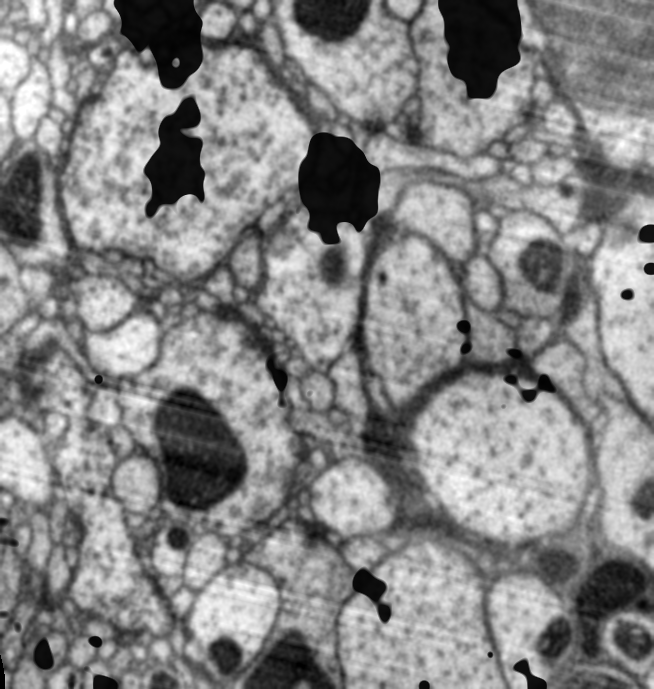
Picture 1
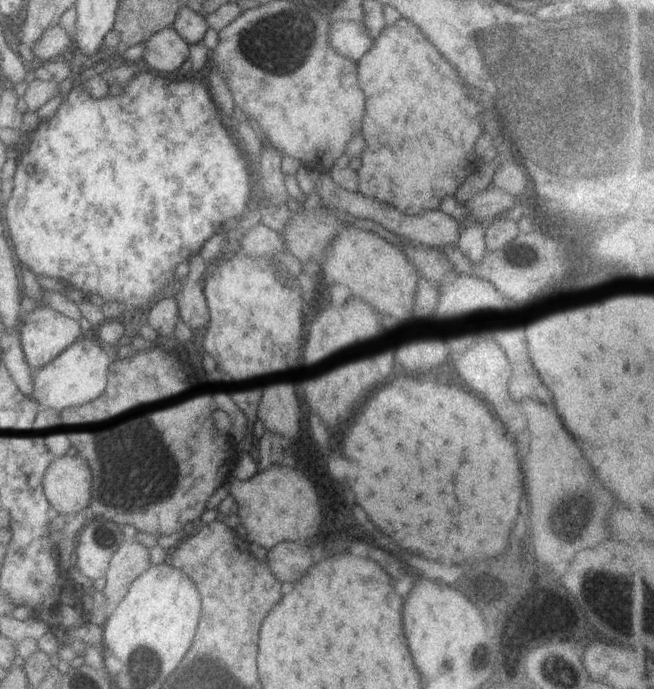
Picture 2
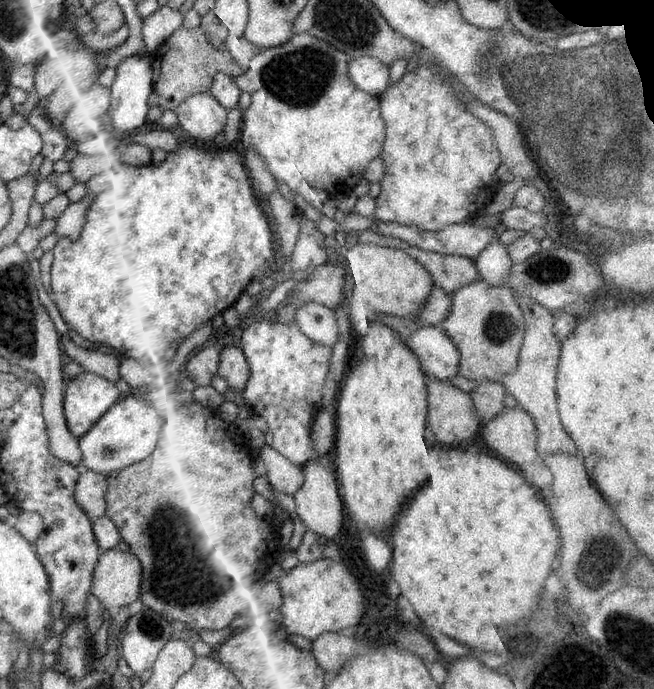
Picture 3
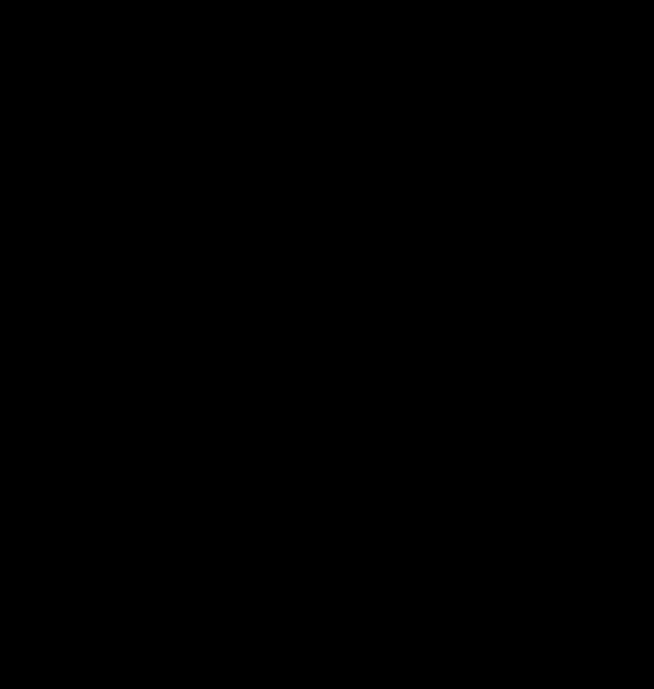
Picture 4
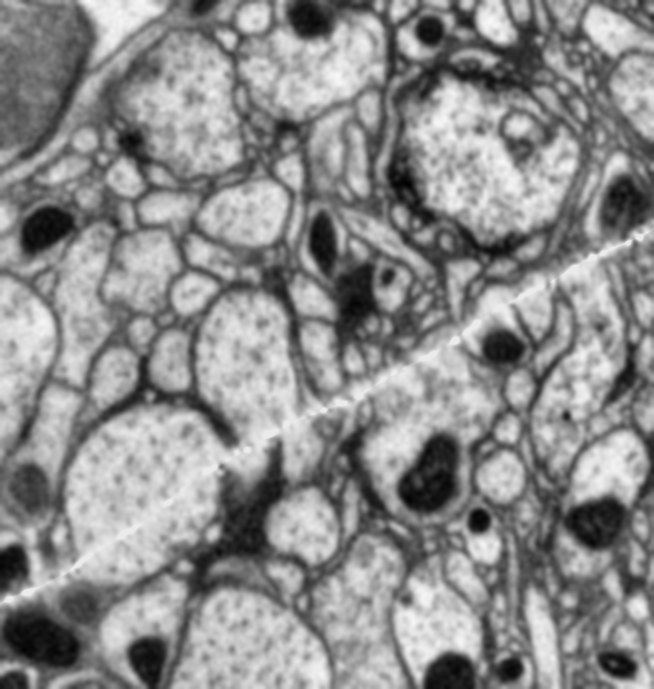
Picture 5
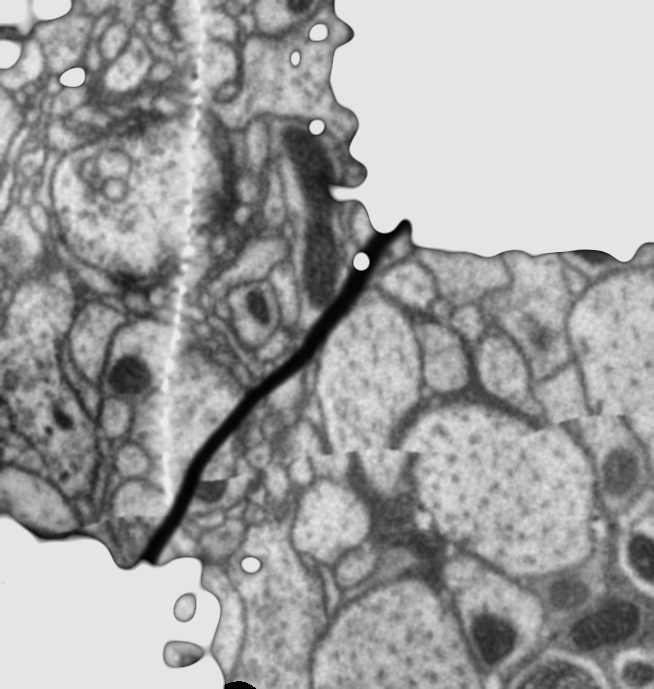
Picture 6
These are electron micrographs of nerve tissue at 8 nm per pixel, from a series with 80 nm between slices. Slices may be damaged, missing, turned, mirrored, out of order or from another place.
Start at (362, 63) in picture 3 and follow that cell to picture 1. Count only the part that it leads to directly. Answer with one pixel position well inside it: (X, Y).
(403, 0)

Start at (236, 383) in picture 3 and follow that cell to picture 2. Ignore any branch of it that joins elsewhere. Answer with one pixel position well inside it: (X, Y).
(192, 307)

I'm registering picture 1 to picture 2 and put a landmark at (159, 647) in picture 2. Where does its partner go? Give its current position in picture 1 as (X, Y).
(236, 640)

